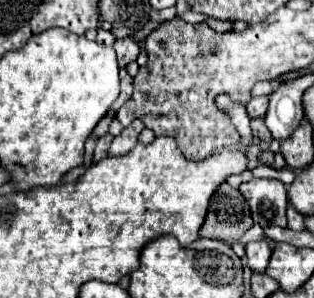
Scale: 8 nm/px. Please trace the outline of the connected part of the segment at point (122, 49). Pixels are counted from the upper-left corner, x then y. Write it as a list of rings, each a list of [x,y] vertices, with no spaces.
[[[130,37],[116,39],[114,49],[118,53],[118,65],[120,67],[126,67],[130,61],[136,61],[136,57],[140,53],[140,45],[134,39],[130,39]]]

